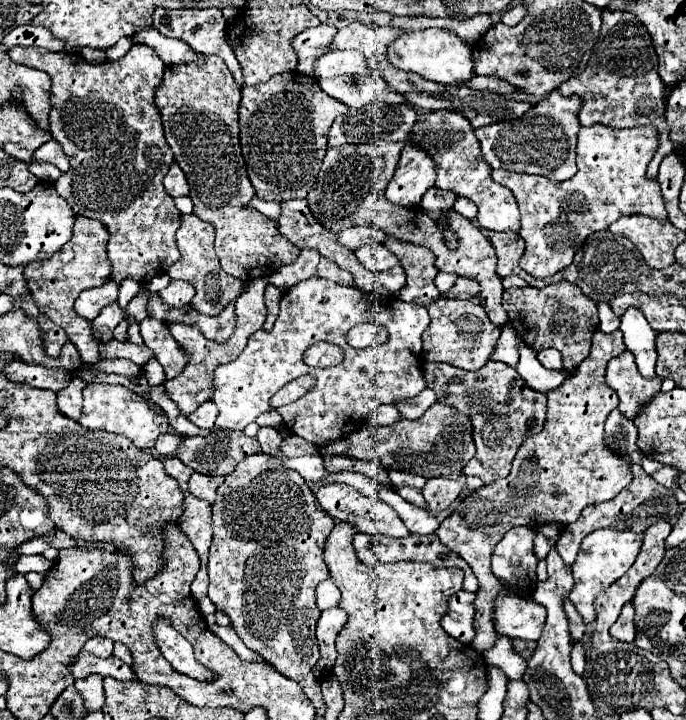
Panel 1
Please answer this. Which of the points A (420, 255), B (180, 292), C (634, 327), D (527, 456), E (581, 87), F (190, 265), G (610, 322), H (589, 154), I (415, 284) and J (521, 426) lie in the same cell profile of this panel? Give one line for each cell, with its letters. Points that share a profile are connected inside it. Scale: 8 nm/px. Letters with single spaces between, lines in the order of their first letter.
A I
B
C
D
E
F
G
H
J

